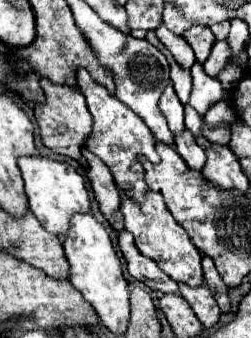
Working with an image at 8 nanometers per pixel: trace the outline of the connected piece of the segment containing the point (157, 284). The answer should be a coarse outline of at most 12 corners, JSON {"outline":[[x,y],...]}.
{"outline":[[129,231],[119,233],[119,247],[131,277],[161,293],[179,293],[155,261],[135,247]]}

